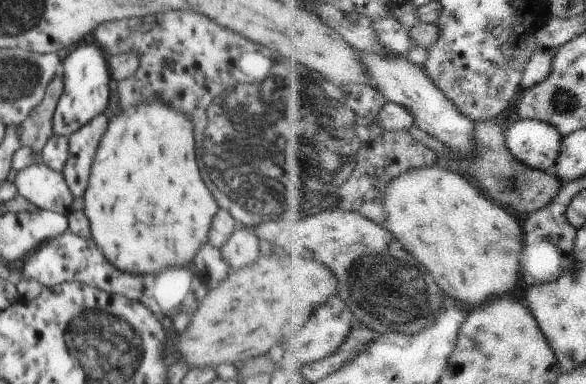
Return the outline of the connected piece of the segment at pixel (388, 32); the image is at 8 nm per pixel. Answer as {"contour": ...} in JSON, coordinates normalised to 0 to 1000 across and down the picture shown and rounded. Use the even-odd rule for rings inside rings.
{"contour":[[[672,42],[640,57],[640,76],[647,81],[648,112],[654,112],[660,128],[674,133],[674,141],[698,148],[703,128],[708,128],[701,76]]]}

